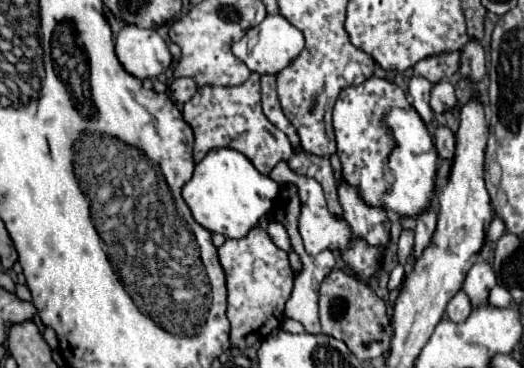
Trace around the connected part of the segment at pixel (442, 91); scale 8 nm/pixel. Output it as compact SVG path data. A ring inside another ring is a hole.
M439 81L433 85L431 91L431 109L433 113L443 113L445 109L451 109L455 105L455 93L453 85L449 81Z

